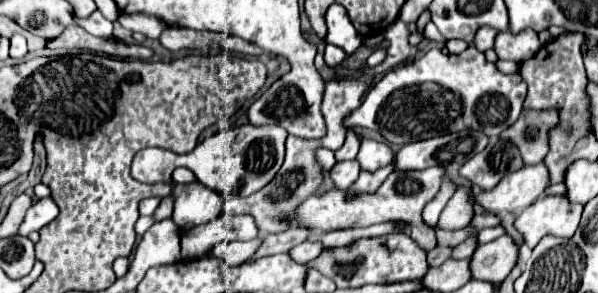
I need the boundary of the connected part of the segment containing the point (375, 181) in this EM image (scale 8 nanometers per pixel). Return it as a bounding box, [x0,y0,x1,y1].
[347,160,395,196]

